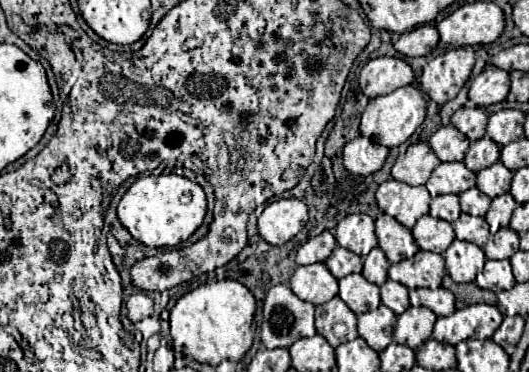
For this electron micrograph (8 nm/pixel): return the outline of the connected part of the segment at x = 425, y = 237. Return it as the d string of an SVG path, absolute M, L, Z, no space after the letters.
M429 214L419 218L411 232L421 250L429 250L429 252L437 252L437 254L443 254L455 238L453 226L449 222L431 218Z

